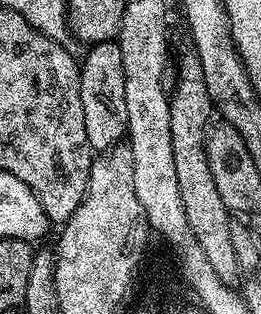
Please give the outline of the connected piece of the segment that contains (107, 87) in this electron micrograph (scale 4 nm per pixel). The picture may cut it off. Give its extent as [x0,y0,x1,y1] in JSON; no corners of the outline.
[80,41,128,151]

